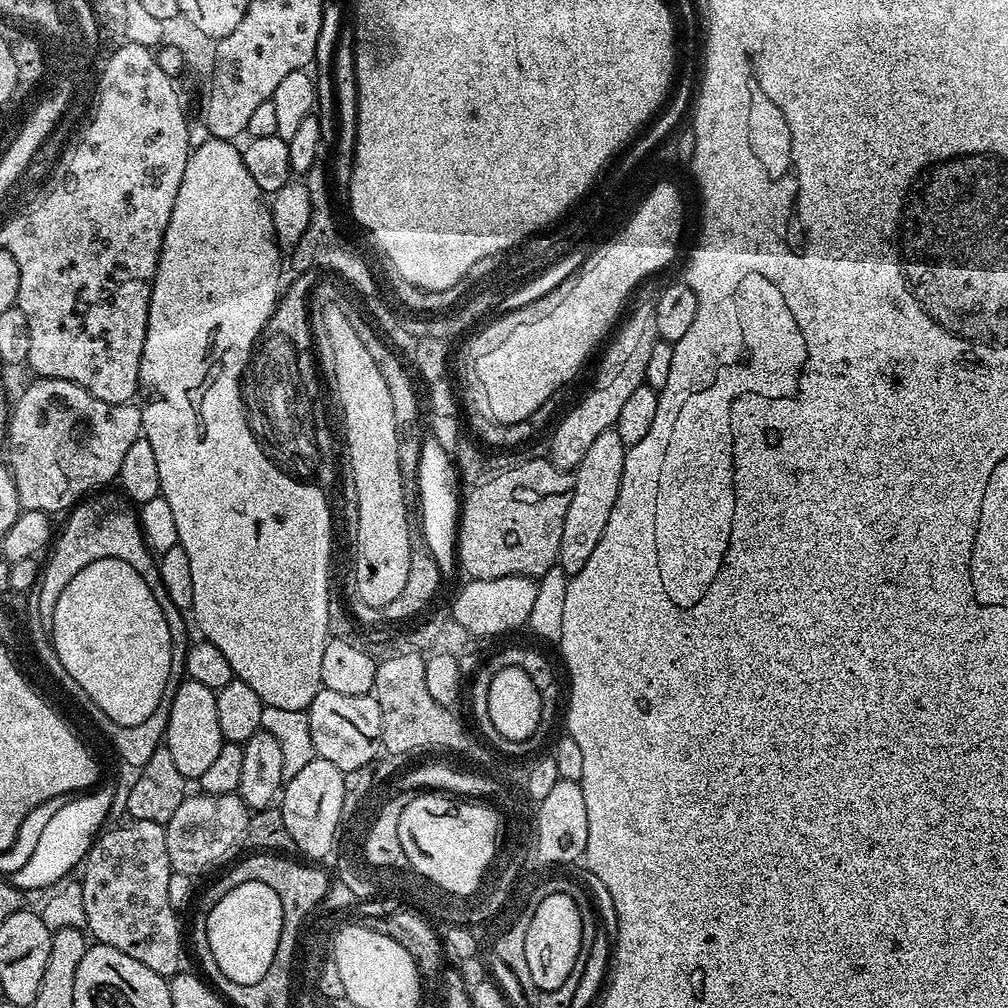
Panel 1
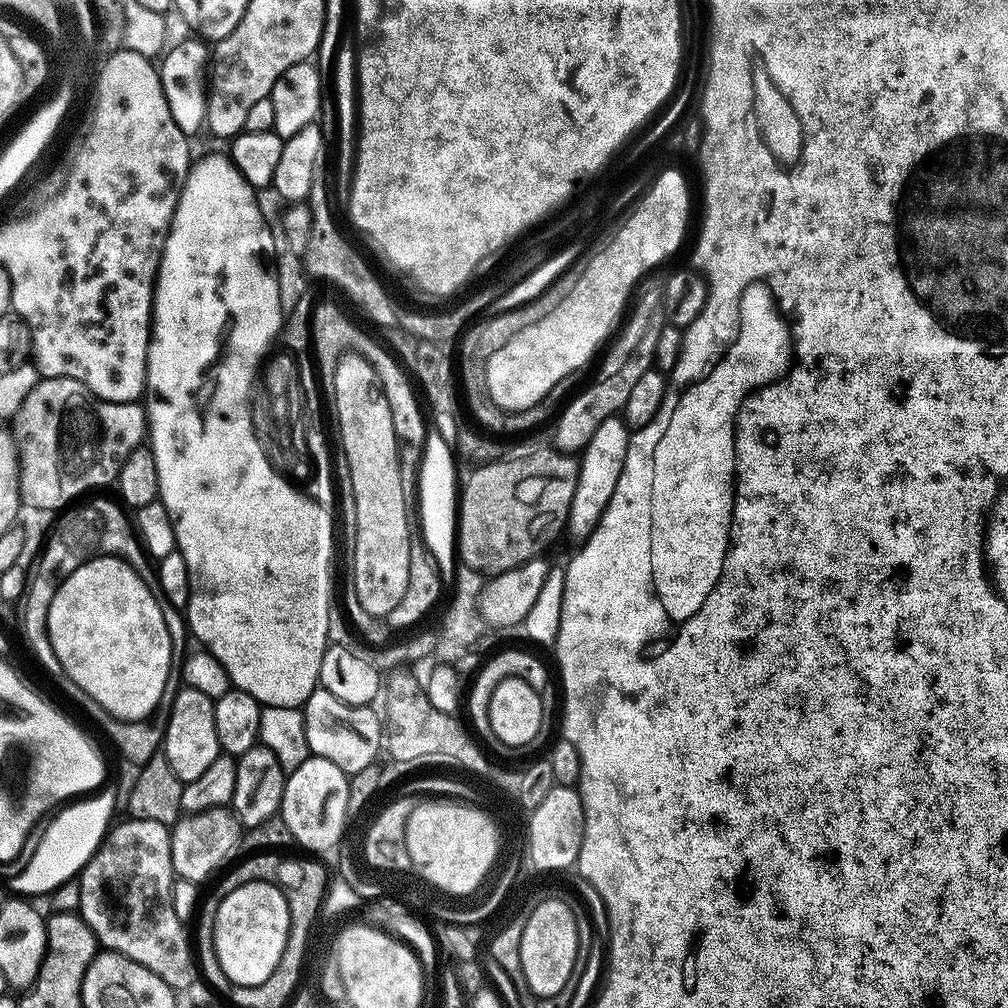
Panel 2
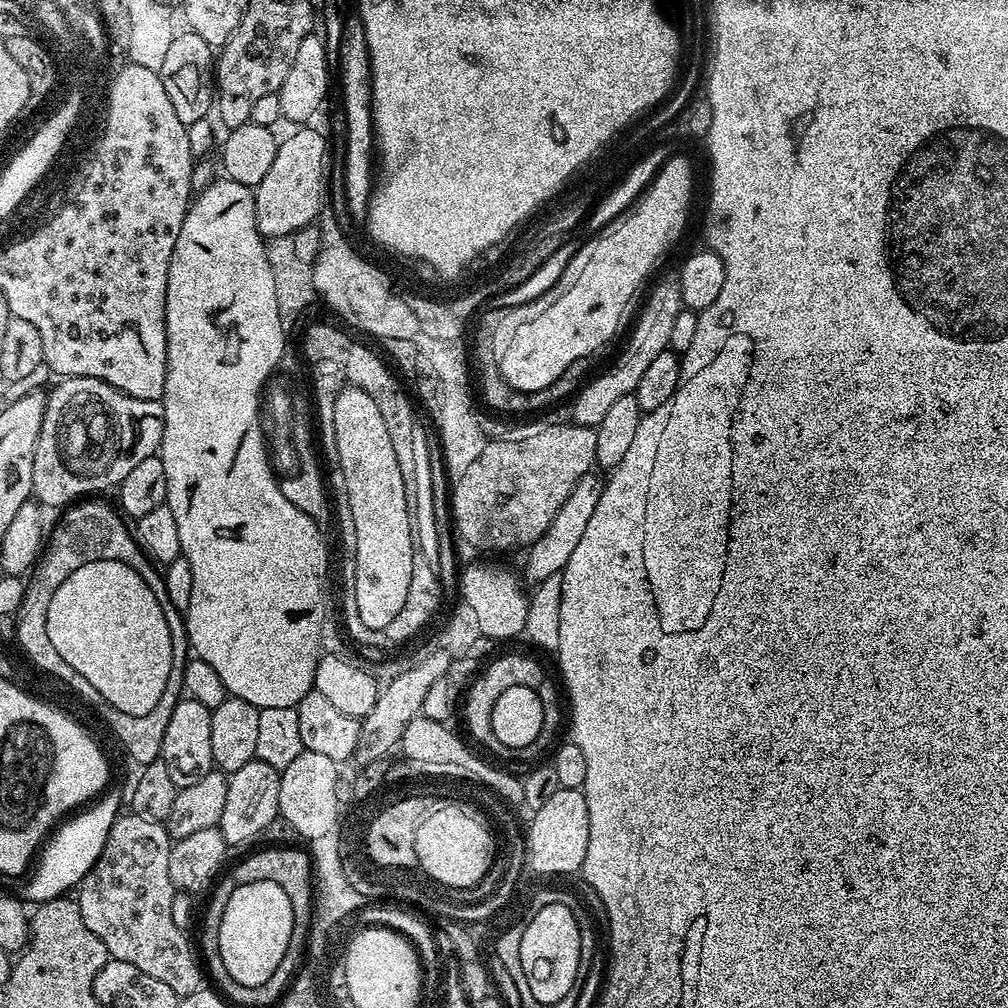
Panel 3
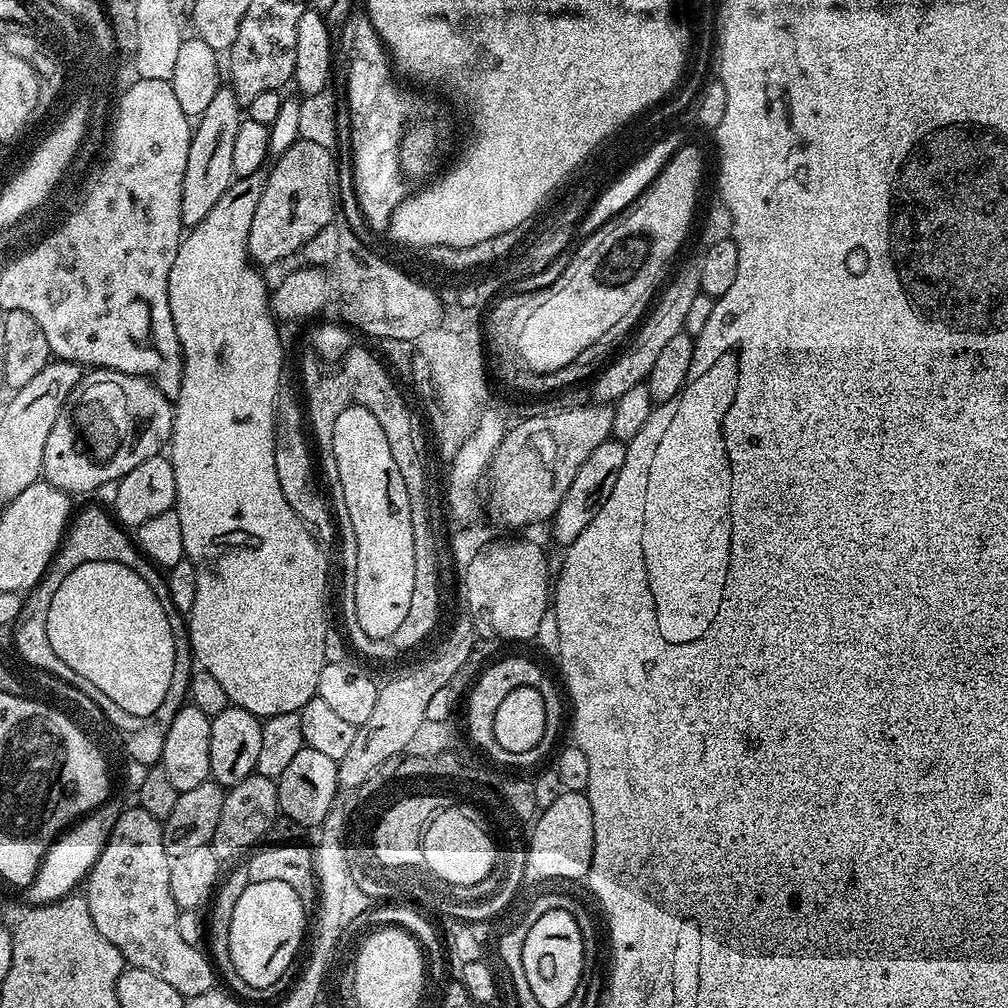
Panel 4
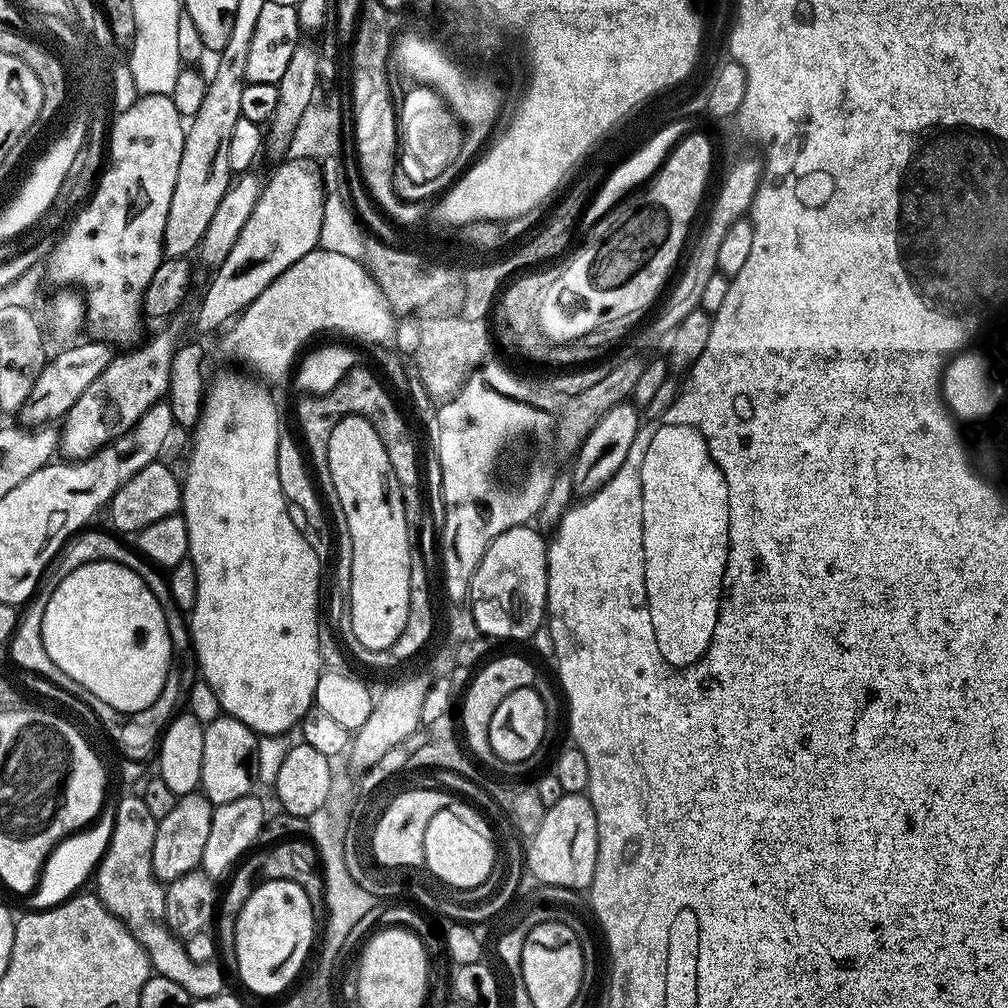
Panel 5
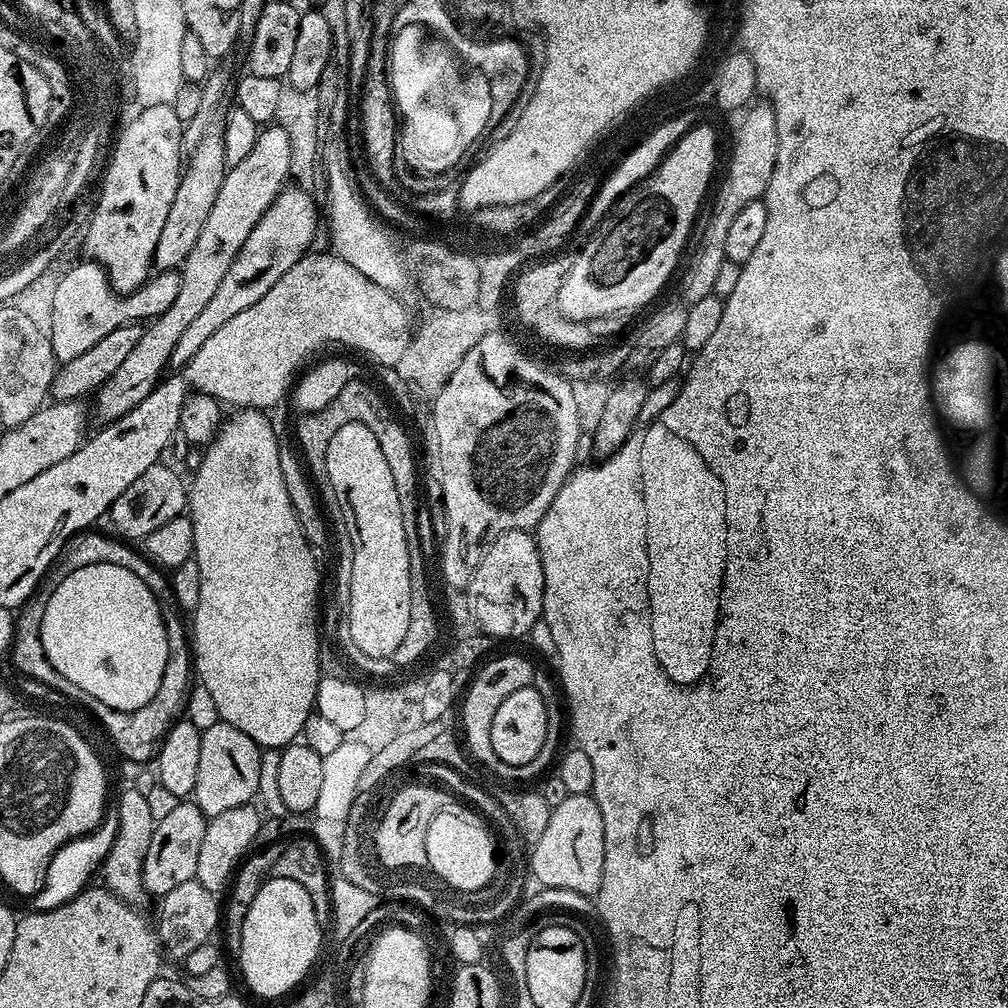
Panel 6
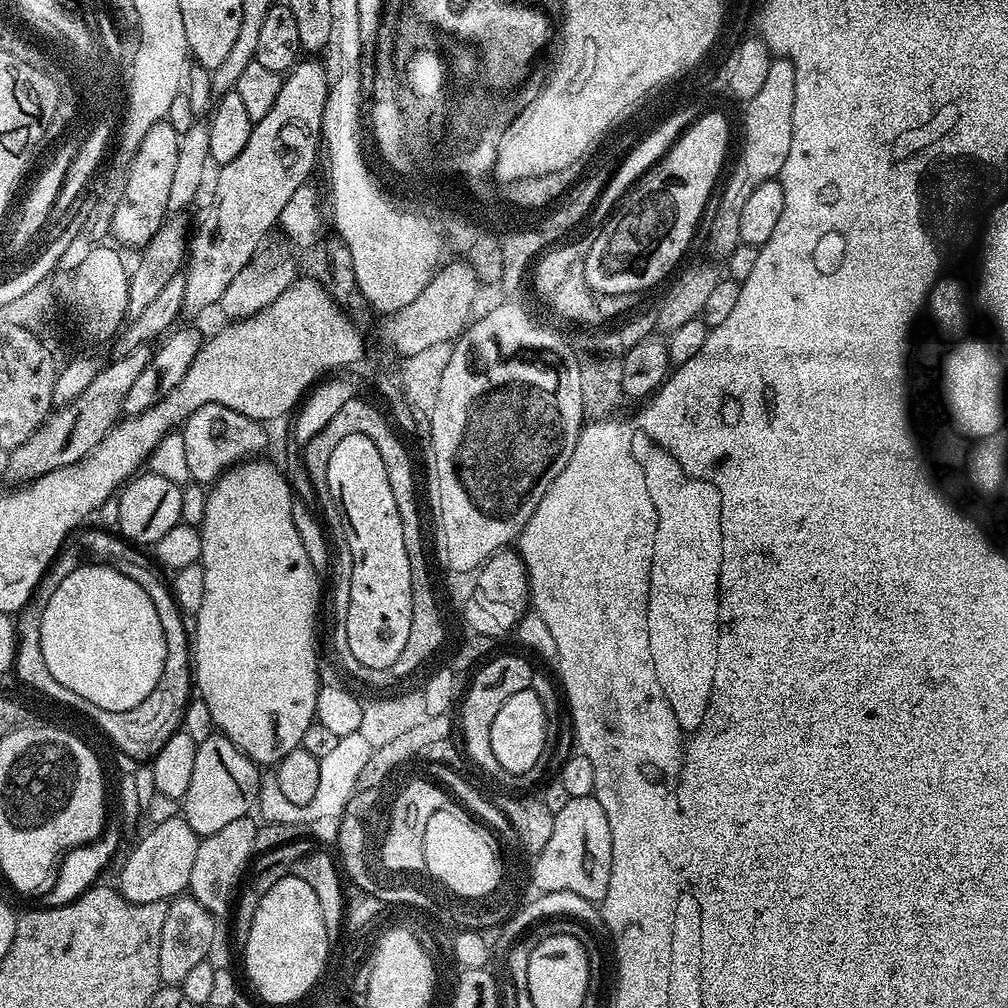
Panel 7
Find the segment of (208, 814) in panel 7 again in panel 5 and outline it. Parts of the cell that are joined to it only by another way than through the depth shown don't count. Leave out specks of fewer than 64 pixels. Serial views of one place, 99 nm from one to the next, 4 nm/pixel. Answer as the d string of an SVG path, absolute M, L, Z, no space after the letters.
M222 714L214 722L204 725L200 788L214 806L234 802L234 798L242 798L253 791L257 739L257 733L250 726L233 716Z

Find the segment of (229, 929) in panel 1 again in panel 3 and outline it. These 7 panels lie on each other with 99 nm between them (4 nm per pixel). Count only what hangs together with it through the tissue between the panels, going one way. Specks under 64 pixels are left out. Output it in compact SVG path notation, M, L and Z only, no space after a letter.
M260 881L233 887L218 926L218 946L222 962L226 970L230 970L234 982L242 982L242 986L258 986L270 979L290 946L293 922L288 891L282 886Z

